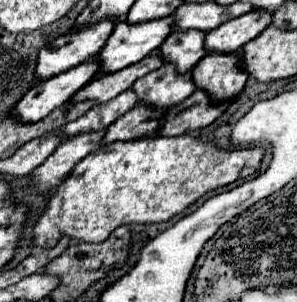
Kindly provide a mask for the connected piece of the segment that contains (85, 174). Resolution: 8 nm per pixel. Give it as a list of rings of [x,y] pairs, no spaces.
[[[189,134],[113,142],[107,148],[113,150],[97,150],[79,160],[71,176],[47,196],[45,210],[33,226],[33,246],[55,246],[61,236],[93,244],[107,240],[123,224],[167,222],[203,194],[255,174],[263,158],[259,146],[219,150]]]

